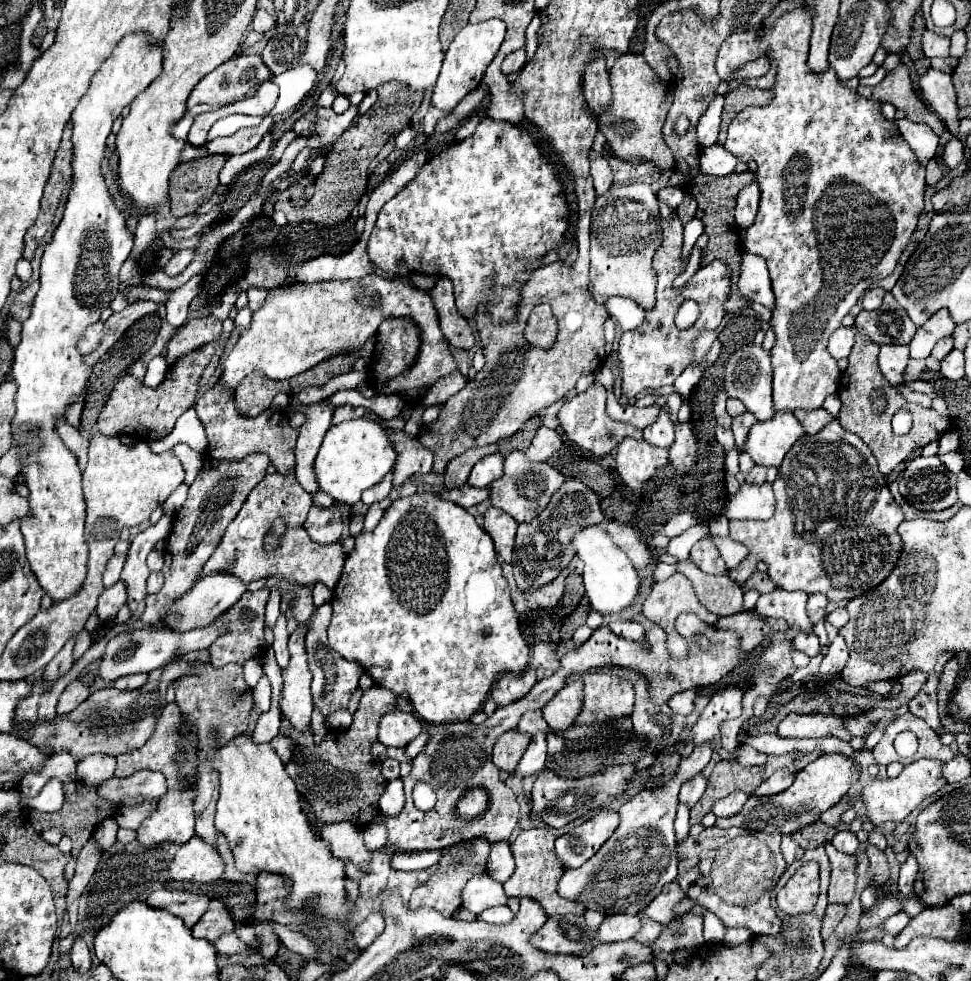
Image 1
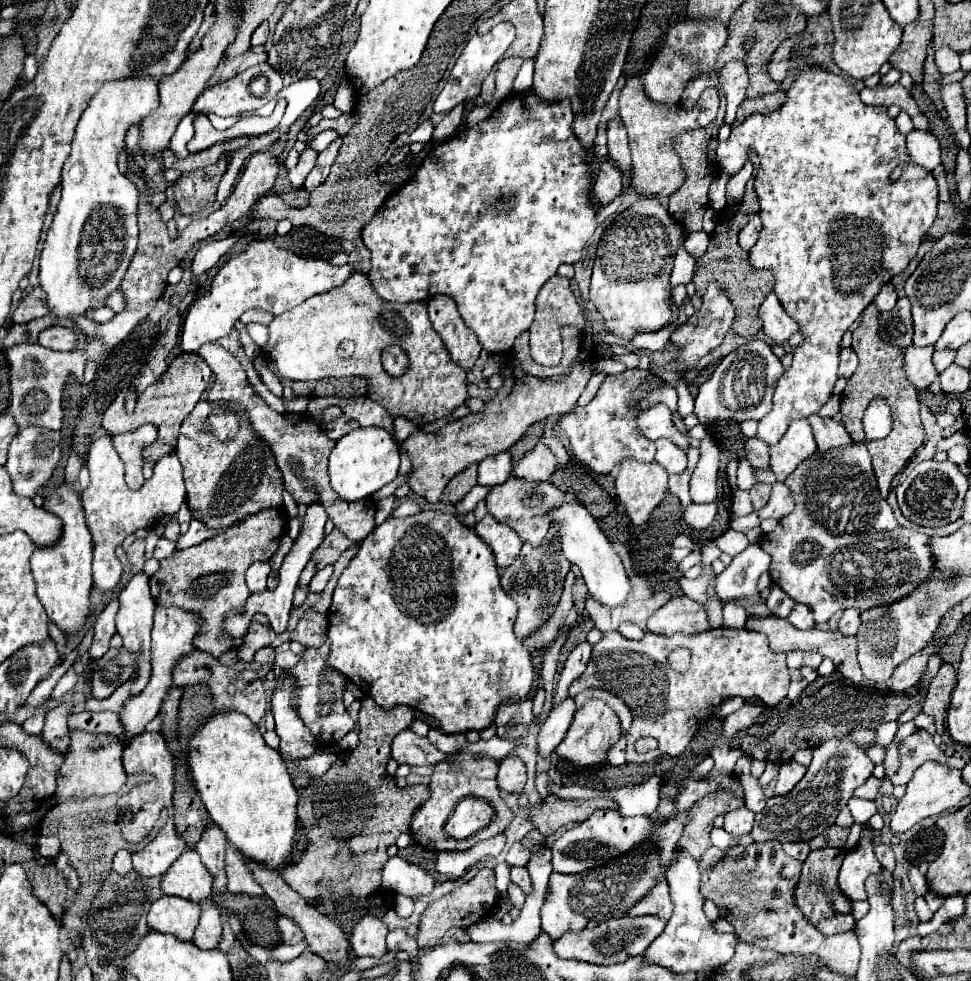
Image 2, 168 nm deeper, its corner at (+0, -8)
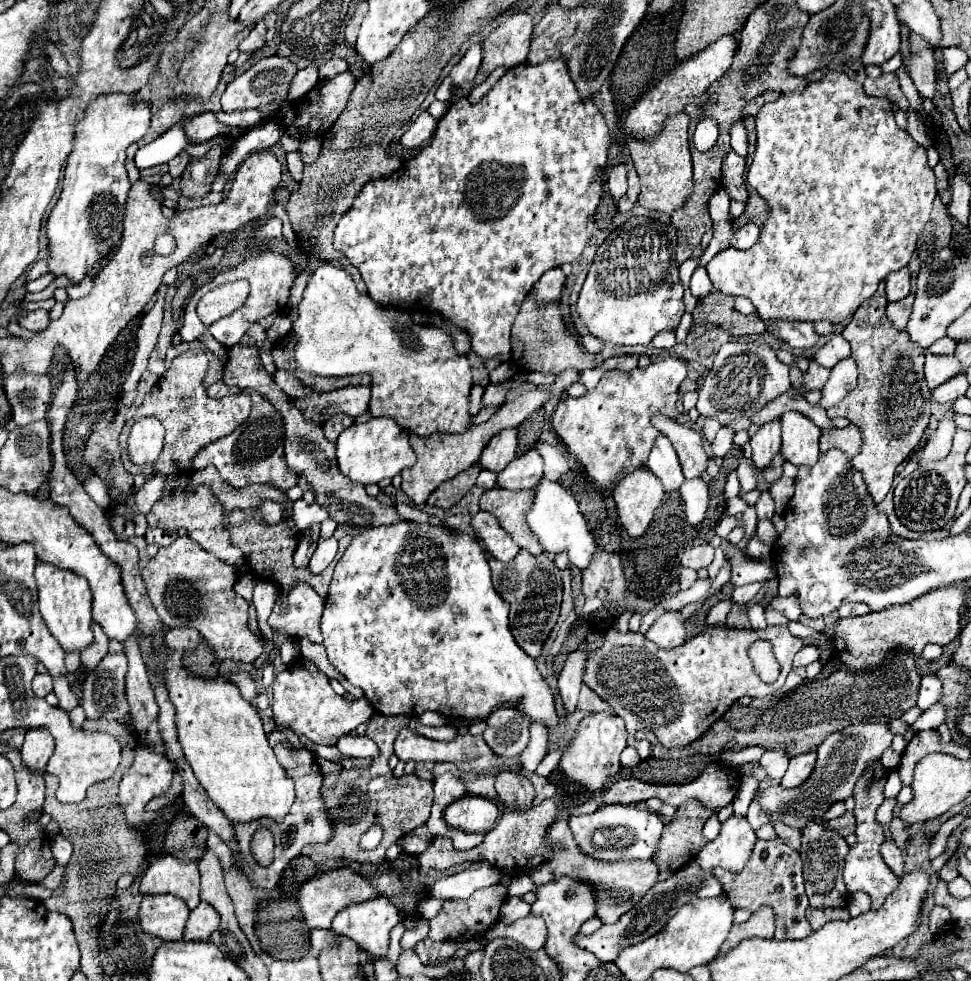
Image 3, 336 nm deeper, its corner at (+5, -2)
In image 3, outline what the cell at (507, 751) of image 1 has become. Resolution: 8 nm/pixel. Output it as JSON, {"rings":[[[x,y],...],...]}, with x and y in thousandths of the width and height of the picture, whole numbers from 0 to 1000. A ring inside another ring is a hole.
{"rings":[[[517,786],[515,790],[511,790],[511,808],[519,823],[531,827],[546,825],[550,817],[548,798],[540,790],[527,786]]]}

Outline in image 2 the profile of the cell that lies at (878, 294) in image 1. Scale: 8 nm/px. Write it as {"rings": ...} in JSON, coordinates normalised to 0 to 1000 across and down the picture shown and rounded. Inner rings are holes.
{"rings":[[[913,288],[905,299],[903,299],[903,303],[901,303],[901,313],[907,317],[907,319],[911,319],[911,317],[918,317],[920,313],[922,313],[922,307],[924,307],[924,299],[922,299],[922,295],[920,295],[920,291],[918,288]]]}

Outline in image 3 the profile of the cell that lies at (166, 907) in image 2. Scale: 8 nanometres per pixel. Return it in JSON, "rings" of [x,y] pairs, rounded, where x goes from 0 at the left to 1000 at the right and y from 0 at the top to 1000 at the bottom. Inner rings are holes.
{"rings":[[[152,912],[144,920],[142,939],[148,951],[169,959],[187,957],[196,927],[179,912]]]}

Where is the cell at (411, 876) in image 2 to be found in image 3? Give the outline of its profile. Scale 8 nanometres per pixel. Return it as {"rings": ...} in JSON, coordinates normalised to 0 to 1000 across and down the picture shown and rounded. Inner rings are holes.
{"rings":[[[486,880],[472,892],[449,898],[443,904],[443,914],[451,916],[482,916],[488,908],[515,900],[513,886],[505,880]]]}

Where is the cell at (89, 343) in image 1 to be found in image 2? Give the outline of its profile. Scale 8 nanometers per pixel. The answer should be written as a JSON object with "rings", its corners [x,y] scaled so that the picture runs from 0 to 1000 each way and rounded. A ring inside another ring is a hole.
{"rings":[[[59,333],[59,335],[46,335],[40,341],[40,350],[44,354],[50,354],[55,358],[75,358],[79,356],[85,339],[73,333]]]}

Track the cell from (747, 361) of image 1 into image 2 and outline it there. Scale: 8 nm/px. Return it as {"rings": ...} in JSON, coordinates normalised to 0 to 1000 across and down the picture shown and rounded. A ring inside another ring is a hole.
{"rings":[[[773,348],[753,358],[743,366],[732,386],[728,386],[716,405],[716,423],[724,433],[736,427],[778,427],[784,429],[794,419],[794,407],[798,390],[806,380],[804,368],[794,360],[794,354],[788,348]]]}

